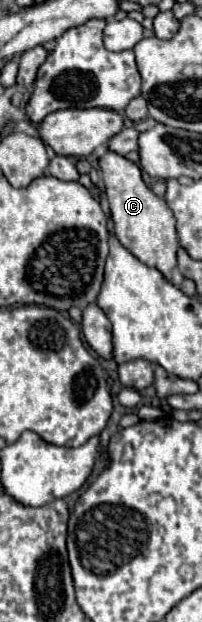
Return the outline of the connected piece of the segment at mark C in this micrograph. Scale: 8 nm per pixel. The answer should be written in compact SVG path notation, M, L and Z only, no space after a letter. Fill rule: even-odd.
M105 150L105 154L99 158L99 168L105 182L105 194L111 204L117 240L143 264L155 266L167 280L171 280L171 268L177 266L179 248L173 212L167 208L165 200L157 198L151 192L151 188L143 182L139 166L127 160L125 156Z

